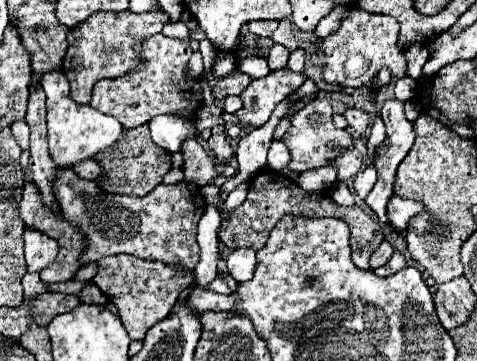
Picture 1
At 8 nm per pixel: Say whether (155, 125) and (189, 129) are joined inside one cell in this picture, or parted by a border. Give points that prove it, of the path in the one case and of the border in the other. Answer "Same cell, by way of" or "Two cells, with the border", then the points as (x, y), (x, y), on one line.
Same cell, by way of (172, 128)

